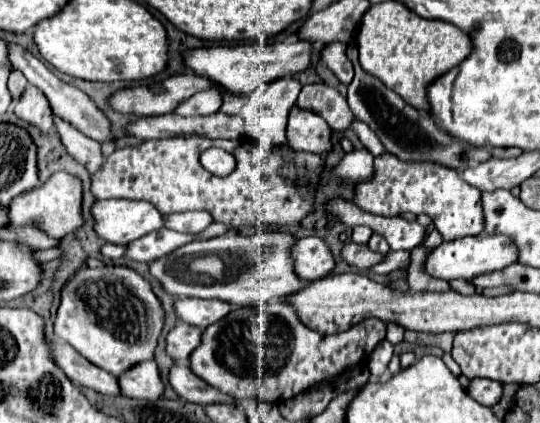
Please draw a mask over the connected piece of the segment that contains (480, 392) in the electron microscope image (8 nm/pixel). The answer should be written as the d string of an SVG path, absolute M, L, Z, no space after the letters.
M474 379L470 381L468 393L472 399L476 399L482 405L496 405L502 399L502 385L498 381L488 381L488 379Z

